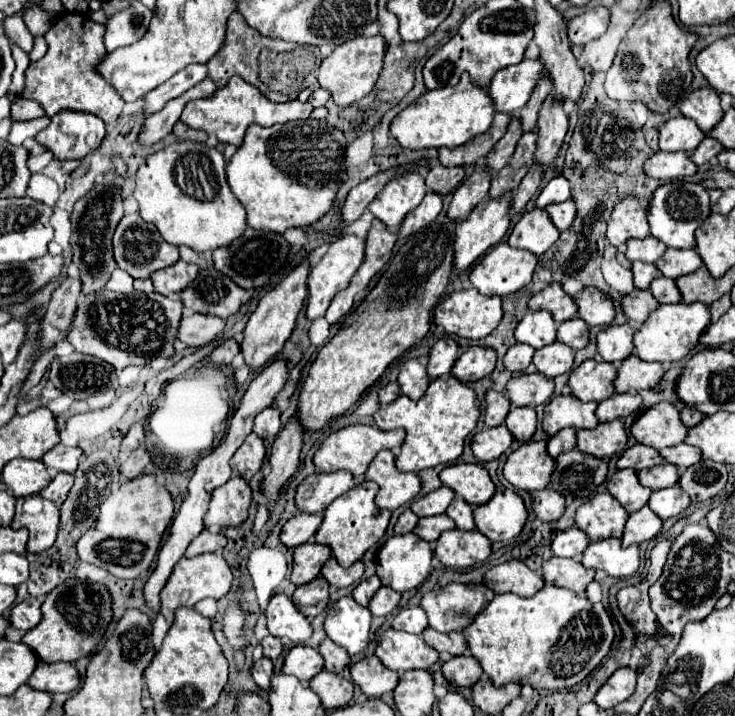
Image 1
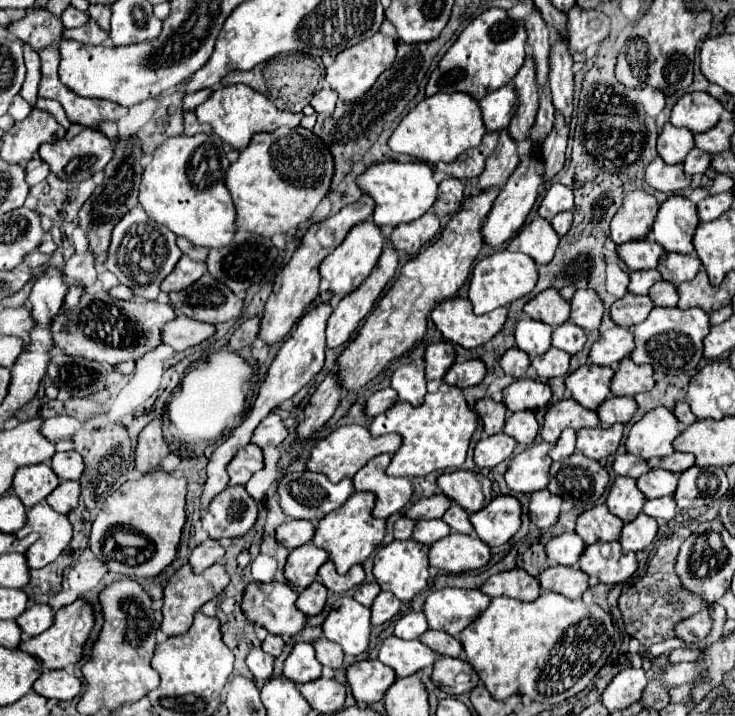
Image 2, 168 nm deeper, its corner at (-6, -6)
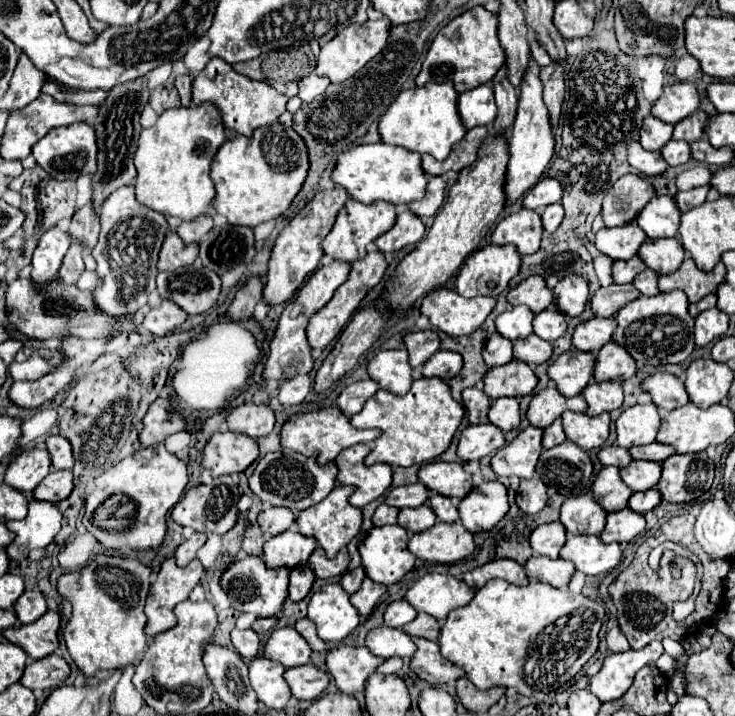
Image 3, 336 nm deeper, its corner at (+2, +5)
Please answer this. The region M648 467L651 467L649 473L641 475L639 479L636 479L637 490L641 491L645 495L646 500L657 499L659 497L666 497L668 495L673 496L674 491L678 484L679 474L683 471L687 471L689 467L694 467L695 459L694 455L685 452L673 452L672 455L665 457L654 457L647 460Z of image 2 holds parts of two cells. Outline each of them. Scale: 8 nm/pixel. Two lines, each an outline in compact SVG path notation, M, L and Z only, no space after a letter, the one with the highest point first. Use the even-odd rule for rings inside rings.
M673 452L672 455L665 457L654 457L647 460L648 467L653 469L666 469L671 473L681 474L689 467L694 467L694 455L685 452Z
M651 469L649 473L636 479L637 490L645 495L646 500L673 496L678 484L679 474L666 469Z

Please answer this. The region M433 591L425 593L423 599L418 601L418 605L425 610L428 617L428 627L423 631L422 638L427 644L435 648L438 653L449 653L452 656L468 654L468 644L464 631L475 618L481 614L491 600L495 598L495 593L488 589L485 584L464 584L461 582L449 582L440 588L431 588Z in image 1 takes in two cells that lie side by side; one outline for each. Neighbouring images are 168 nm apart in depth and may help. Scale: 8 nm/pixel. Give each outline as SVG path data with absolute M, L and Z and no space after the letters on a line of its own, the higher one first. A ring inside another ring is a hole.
M449 582L440 588L431 588L433 591L425 593L423 599L418 601L418 605L425 610L428 617L428 626L441 633L462 632L475 618L481 614L491 600L495 598L495 593L488 589L485 584L464 584L461 582Z
M431 627L423 631L422 638L435 648L438 653L449 653L452 656L468 654L468 644L462 632L441 633Z

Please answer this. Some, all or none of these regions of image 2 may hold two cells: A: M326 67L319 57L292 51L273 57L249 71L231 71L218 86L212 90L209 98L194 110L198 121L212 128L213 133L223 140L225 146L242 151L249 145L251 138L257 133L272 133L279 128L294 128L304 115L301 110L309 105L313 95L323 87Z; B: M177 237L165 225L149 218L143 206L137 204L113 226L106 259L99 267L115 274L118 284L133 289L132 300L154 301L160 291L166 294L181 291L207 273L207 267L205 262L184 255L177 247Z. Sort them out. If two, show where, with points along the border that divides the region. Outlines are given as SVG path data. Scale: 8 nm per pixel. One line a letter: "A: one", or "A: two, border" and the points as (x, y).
A: two, border (220, 84), (241, 83), (250, 86), (264, 94), (280, 109), (300, 112)
B: two, border (183, 255), (176, 261), (160, 283), (160, 290)

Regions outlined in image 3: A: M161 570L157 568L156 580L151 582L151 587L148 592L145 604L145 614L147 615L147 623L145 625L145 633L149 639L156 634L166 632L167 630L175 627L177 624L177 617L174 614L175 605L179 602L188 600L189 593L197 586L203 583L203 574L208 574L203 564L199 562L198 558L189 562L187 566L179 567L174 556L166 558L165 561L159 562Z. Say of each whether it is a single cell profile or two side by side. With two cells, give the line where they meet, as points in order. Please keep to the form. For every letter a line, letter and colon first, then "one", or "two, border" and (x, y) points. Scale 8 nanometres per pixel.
A: one

